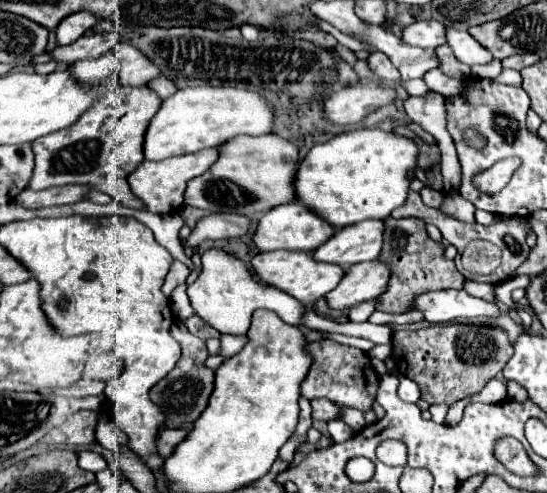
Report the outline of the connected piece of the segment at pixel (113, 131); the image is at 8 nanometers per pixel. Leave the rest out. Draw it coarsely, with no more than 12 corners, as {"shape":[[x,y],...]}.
{"shape":[[107,93],[71,129],[31,143],[33,191],[95,185],[147,211],[127,175],[163,99]]}

